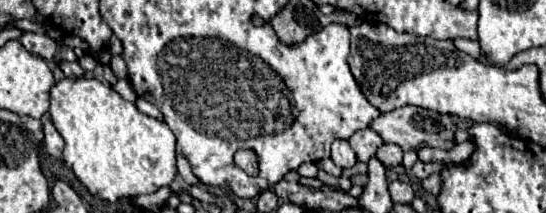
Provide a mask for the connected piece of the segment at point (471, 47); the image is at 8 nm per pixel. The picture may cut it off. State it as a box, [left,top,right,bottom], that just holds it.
[455,40,481,58]

